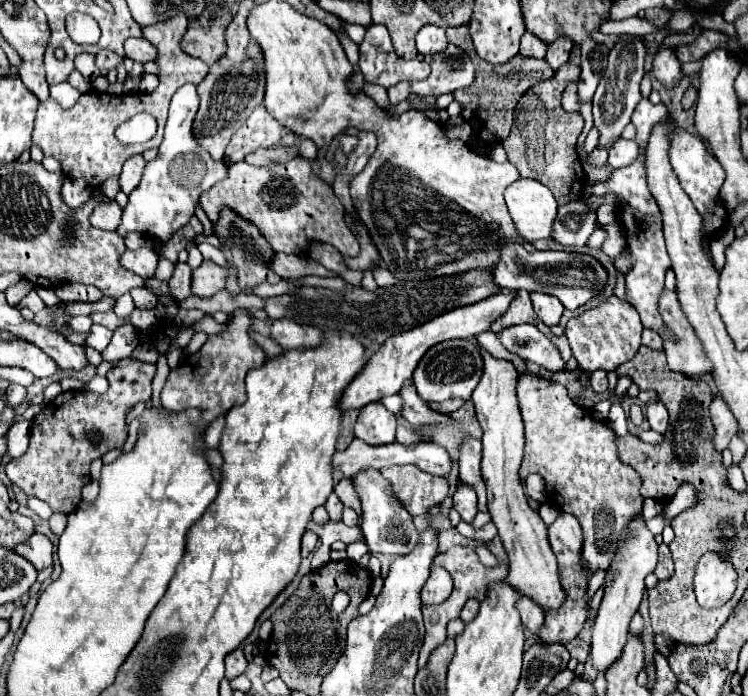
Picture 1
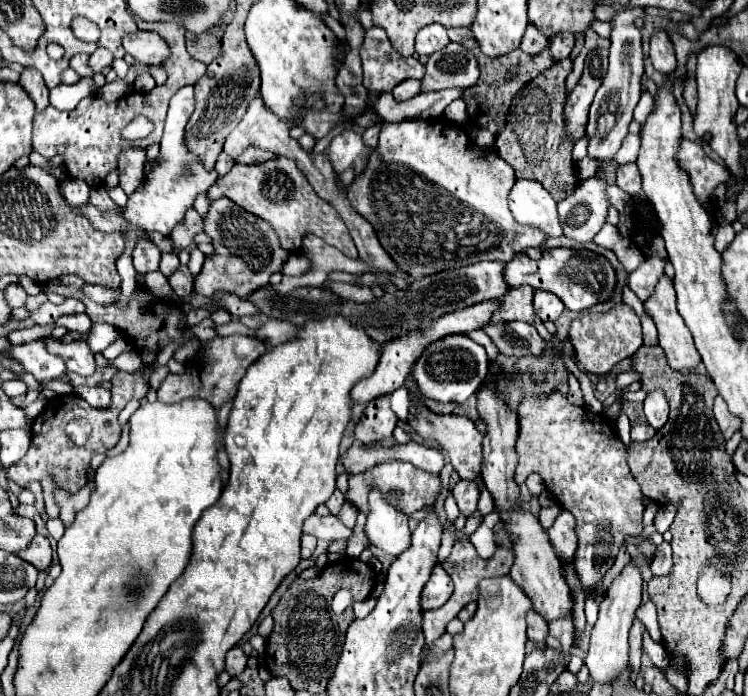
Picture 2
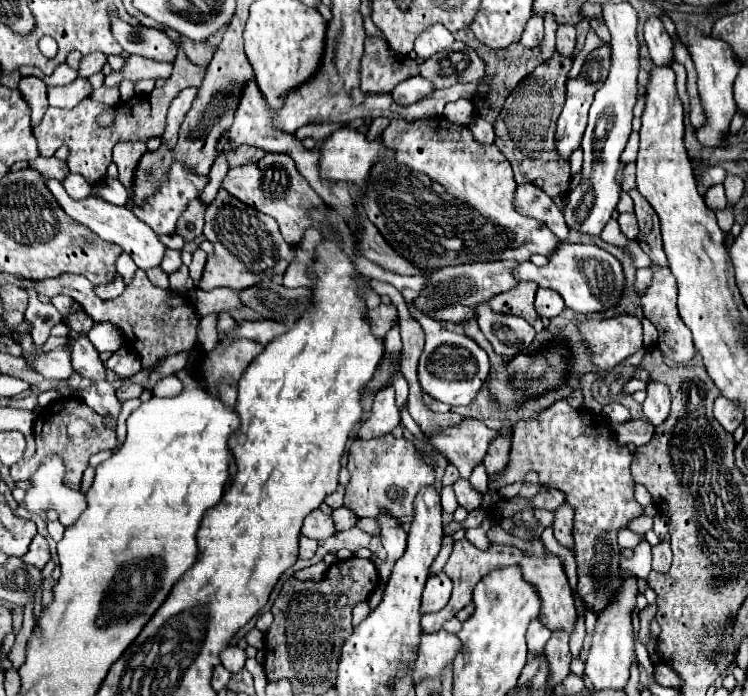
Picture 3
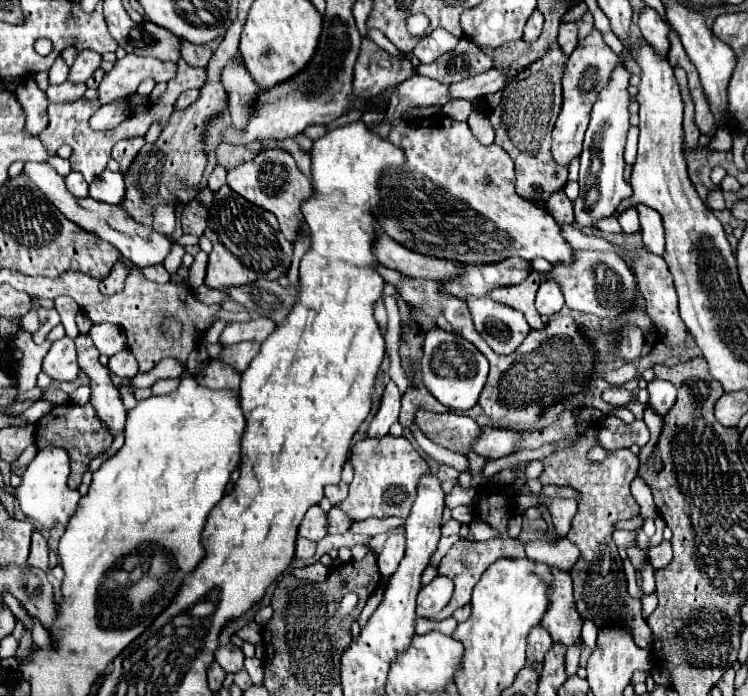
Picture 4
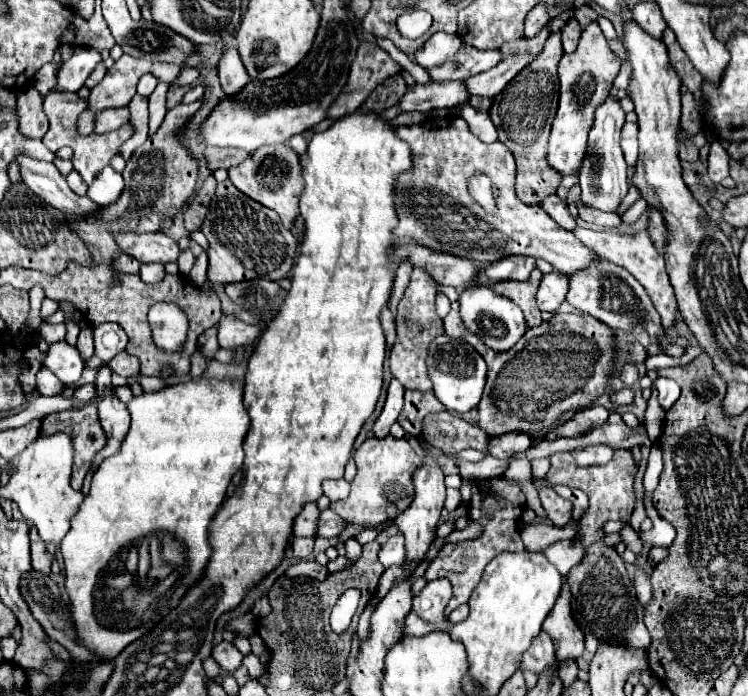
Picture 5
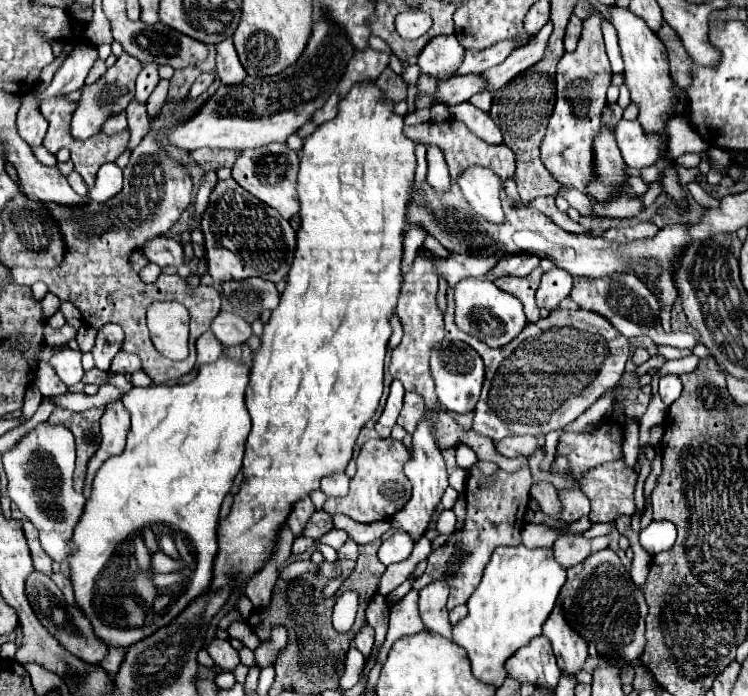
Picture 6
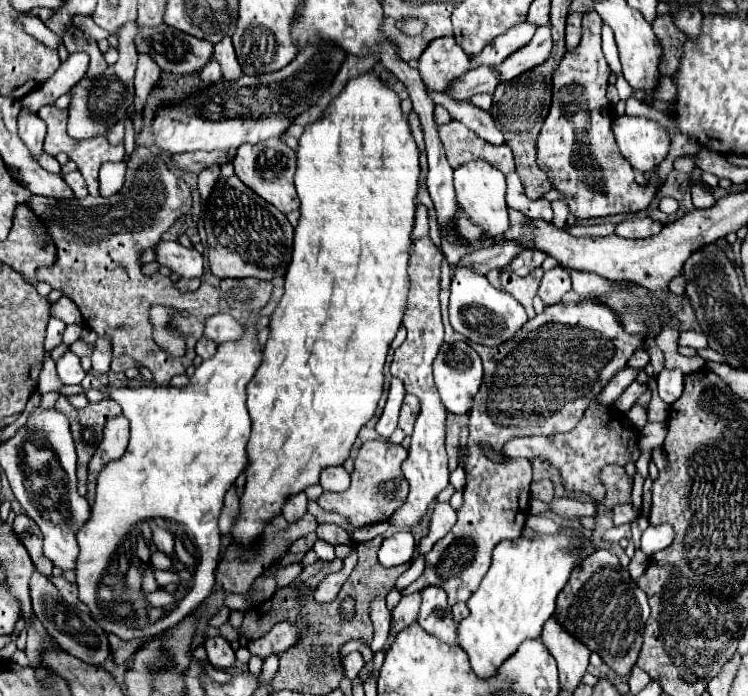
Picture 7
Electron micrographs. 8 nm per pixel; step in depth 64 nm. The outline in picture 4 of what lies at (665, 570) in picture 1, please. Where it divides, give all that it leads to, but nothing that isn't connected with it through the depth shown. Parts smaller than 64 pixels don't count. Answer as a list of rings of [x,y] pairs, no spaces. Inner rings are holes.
[[[668,540],[650,548],[650,564],[654,570],[666,568],[670,564],[670,560],[672,560],[672,546]]]

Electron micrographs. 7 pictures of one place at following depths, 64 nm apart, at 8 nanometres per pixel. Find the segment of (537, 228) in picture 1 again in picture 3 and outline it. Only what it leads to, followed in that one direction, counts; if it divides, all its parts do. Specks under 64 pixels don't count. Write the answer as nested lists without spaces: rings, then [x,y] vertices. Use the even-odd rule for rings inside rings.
[[[520,184],[514,192],[514,208],[522,216],[530,216],[530,218],[546,224],[556,234],[558,240],[564,242],[568,238],[570,230],[564,224],[564,218],[560,216],[558,206],[542,188],[538,188],[534,184]]]

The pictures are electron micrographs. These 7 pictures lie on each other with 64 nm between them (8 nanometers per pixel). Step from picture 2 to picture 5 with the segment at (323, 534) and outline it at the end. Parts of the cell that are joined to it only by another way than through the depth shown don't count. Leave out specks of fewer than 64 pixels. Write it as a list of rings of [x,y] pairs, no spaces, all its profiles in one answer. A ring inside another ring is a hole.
[[[314,502],[306,504],[302,514],[296,518],[294,524],[294,536],[308,536],[314,538],[318,532],[318,518],[320,518],[320,510],[316,508]]]

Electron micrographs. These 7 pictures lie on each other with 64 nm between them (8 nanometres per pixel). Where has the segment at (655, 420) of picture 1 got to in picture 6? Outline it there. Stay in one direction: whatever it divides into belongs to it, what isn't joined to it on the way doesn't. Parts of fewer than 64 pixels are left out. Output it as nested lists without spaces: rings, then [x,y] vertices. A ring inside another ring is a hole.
[[[666,374],[660,378],[660,398],[666,406],[670,406],[682,392],[682,384],[676,374]]]

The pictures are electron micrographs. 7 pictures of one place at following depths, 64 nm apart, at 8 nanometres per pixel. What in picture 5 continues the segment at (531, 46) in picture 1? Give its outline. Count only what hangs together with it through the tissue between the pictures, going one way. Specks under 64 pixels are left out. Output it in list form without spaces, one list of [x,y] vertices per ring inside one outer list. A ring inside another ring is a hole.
[[[536,4],[536,8],[532,8],[532,12],[528,12],[526,16],[526,30],[524,36],[526,38],[534,38],[548,22],[548,12],[544,8],[544,4]]]

